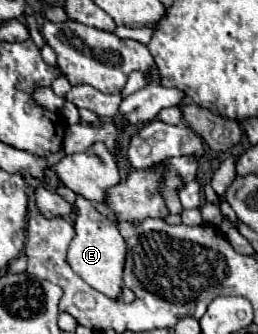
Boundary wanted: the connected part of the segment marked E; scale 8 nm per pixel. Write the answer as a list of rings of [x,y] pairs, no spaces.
[[[77,198],[77,218],[75,218],[75,238],[71,240],[67,262],[71,268],[95,290],[109,298],[119,298],[123,288],[123,264],[125,264],[125,240],[121,238],[115,222],[101,216],[93,204],[85,198]]]

